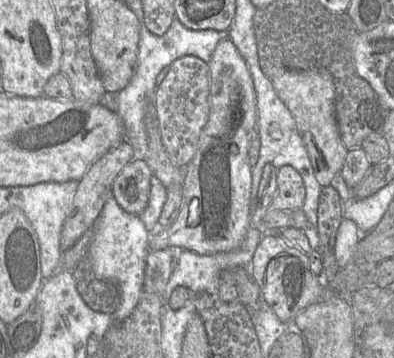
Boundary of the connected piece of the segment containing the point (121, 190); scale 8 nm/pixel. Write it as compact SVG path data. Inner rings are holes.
M133 159L115 178L111 196L125 212L140 216L148 205L152 176L145 160Z

